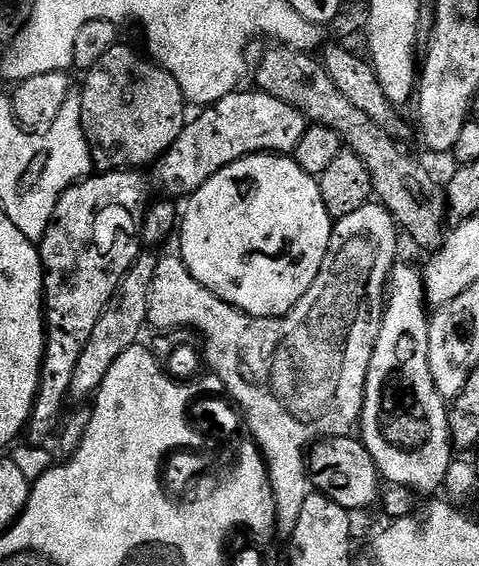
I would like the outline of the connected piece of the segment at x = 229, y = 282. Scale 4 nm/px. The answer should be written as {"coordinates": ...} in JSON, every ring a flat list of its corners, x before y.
{"coordinates":[[250,157,241,159,231,167,225,167,221,174,216,175,212,181,205,184,204,188,196,192,195,197,188,200,189,215,182,214,179,219,179,236,181,235,181,251,179,258,187,264,191,277,199,281,211,293,221,296,232,307,238,307,246,315,253,315,256,319,277,319,280,315,291,310,294,303,298,303,301,296,307,293,307,289,315,281,317,270,323,265,325,256,325,244,333,232,334,220,325,213,325,206,319,197,319,187,311,181,310,176,304,174,300,167,296,166,289,157]]}

